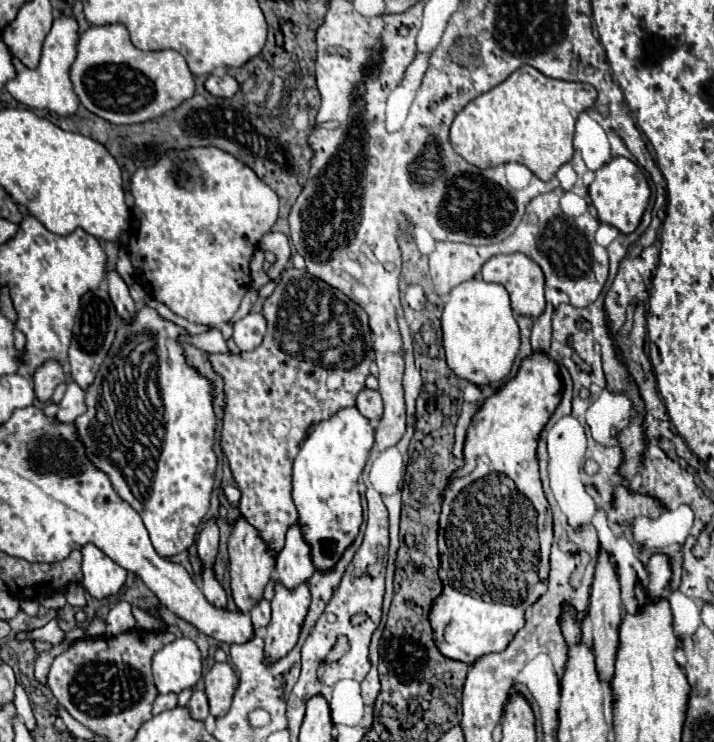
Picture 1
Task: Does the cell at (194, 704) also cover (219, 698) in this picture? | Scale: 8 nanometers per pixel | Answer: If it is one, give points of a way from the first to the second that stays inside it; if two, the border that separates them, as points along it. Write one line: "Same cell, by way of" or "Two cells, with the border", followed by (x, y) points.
Two cells, with the border (205, 690), (209, 700), (210, 718)

